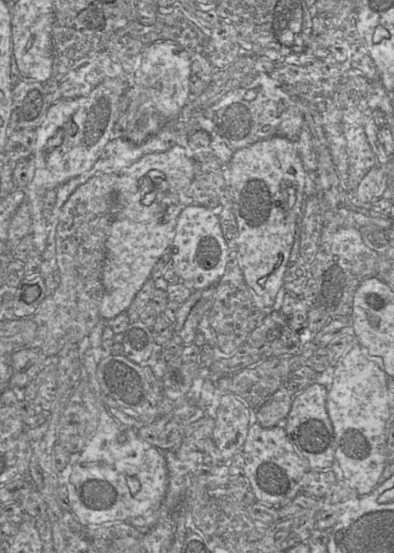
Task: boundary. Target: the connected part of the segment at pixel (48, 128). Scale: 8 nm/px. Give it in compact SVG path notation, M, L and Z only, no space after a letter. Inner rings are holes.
M111 78L106 79L87 96L75 99L61 98L55 104L49 106L43 122L36 129L35 148L31 156L34 165L33 177L25 188L24 193L30 209L33 247L38 253L43 253L48 240L48 225L43 216L43 198L45 193L48 190L56 190L68 180L89 171L101 156L110 139L121 138L114 136L114 126L121 114L122 95L126 89L127 83L124 80Z

